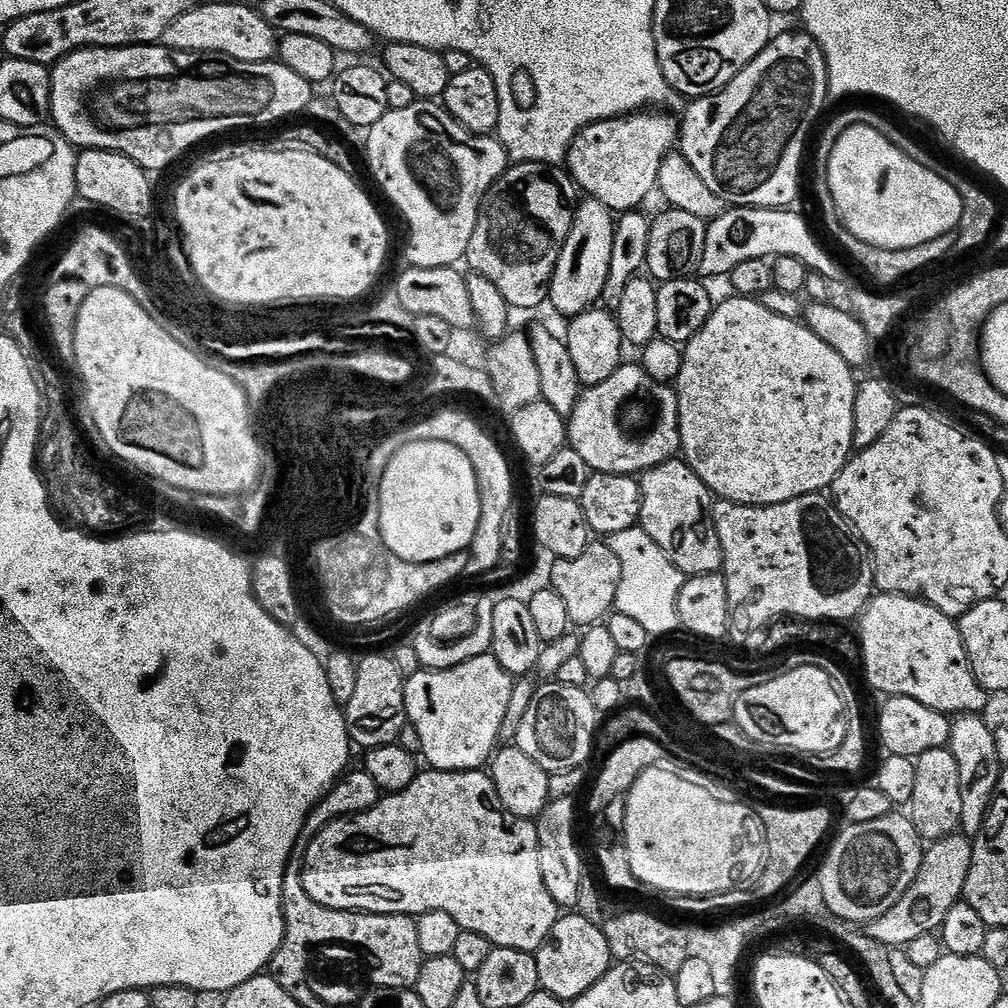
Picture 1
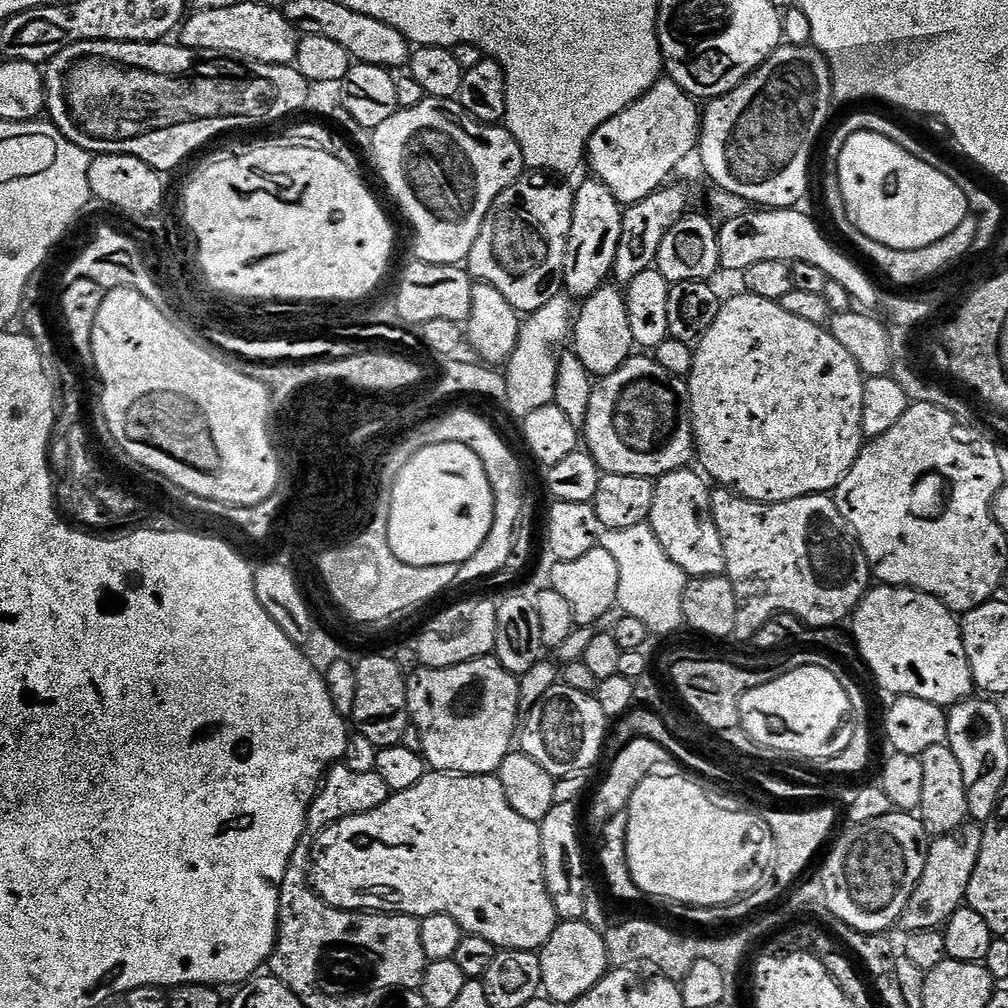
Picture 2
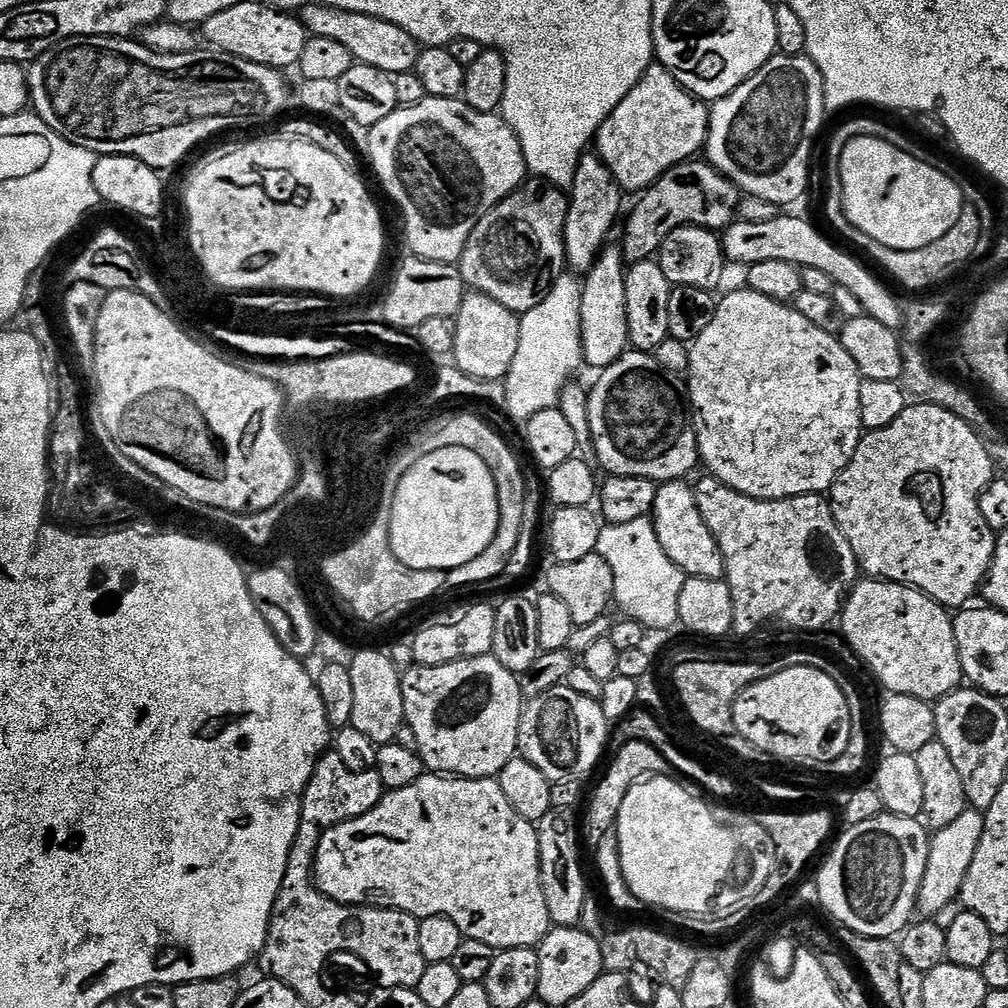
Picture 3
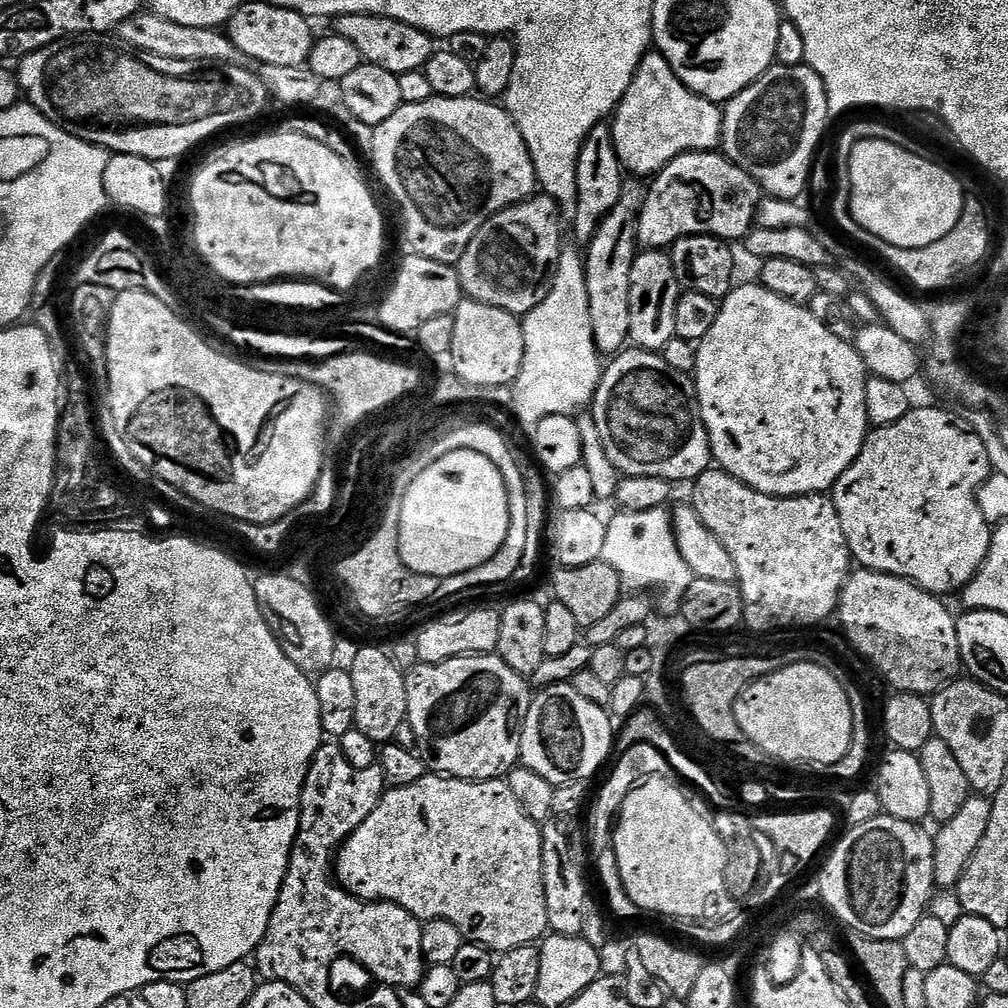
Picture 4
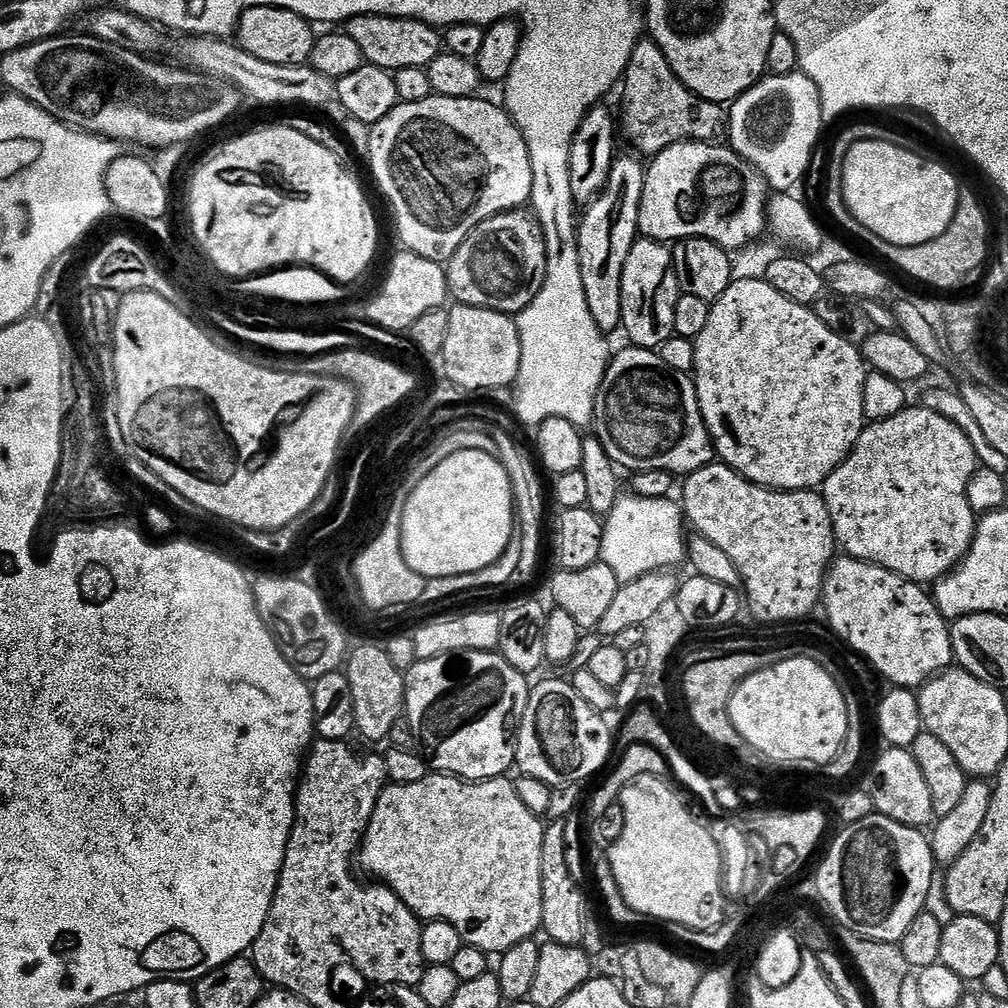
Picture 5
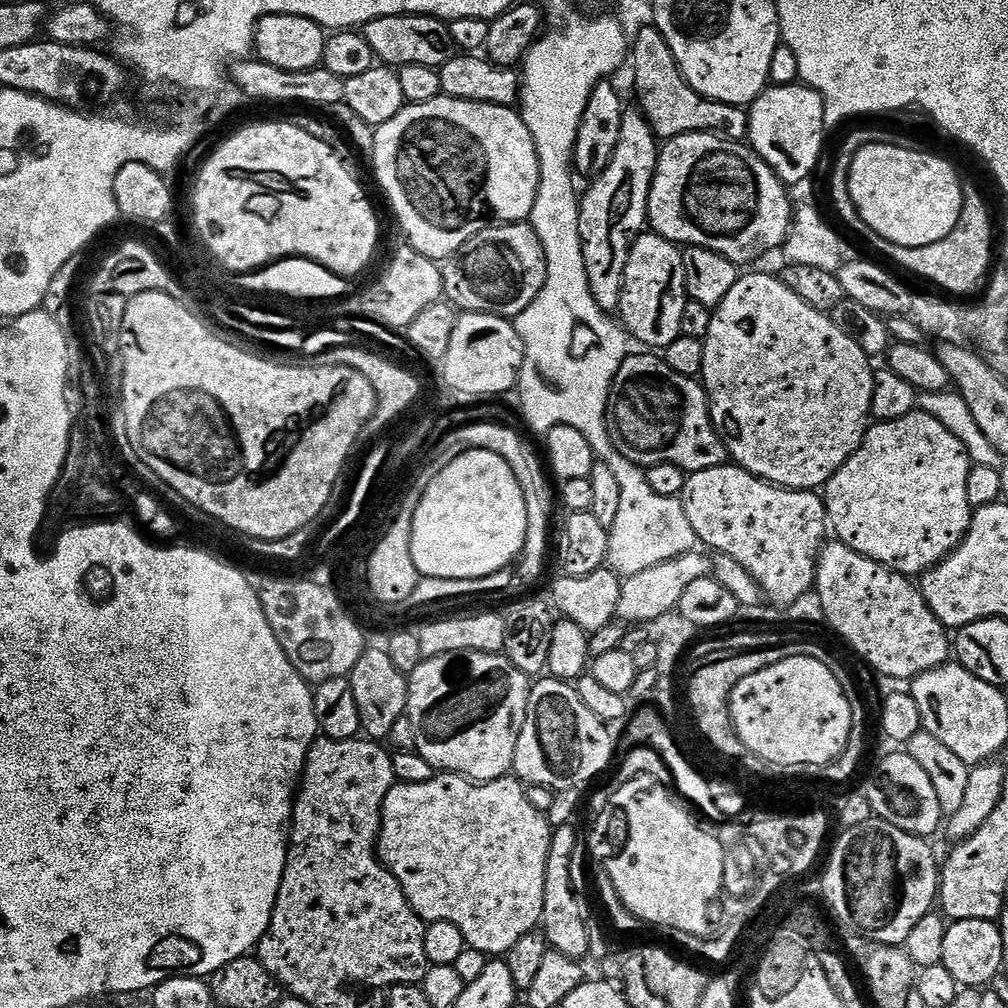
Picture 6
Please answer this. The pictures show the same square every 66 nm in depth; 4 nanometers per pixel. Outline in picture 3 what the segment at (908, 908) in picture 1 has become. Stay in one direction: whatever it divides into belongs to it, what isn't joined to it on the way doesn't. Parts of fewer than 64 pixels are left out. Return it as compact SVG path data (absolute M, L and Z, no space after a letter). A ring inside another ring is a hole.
M968 807L950 826L942 826L931 833L926 874L916 899L916 911L921 917L939 917L939 912L959 901L962 882L966 882L966 870L970 870L970 862L974 862L974 850L978 850L978 842L982 842L983 829L984 813Z

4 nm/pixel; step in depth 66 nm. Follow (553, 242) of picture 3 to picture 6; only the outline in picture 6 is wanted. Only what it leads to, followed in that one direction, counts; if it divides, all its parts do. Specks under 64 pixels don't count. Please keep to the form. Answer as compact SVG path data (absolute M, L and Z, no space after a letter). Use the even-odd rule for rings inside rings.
M531 223L494 224L470 238L440 264L447 303L460 312L481 312L505 318L522 314L538 298L546 282L546 254Z

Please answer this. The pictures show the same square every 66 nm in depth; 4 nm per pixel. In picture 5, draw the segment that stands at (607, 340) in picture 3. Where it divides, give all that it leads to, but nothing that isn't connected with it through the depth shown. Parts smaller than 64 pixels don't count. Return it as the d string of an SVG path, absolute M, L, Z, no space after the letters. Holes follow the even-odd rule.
M621 155L612 166L612 174L604 191L595 197L596 200L588 208L588 213L583 213L578 224L578 254L582 266L582 278L586 286L586 302L590 306L590 314L594 314L594 322L605 334L621 327L622 316L622 276L626 260L630 258L630 250L636 245L640 231L640 207L642 206L642 194L644 193L644 177L646 175L646 164L643 159L635 155Z

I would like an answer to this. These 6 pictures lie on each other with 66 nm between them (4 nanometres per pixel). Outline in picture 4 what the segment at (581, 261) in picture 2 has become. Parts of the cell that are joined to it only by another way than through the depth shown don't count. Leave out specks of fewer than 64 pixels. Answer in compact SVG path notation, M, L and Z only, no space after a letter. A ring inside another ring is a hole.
M608 126L595 128L584 139L580 148L578 162L576 163L576 181L578 182L578 198L576 199L576 215L571 217L570 224L576 231L575 243L580 246L587 245L598 229L608 211L618 202L626 183L622 175L620 160L612 145L612 129Z

